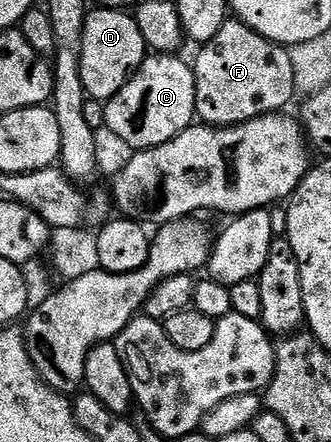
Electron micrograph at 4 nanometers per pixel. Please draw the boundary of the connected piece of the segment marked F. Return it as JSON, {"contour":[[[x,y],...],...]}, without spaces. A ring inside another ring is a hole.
{"contour":[[[236,17],[227,18],[225,25],[212,37],[212,41],[201,44],[198,60],[193,60],[196,81],[196,115],[203,124],[211,127],[235,127],[262,115],[282,113],[290,102],[295,102],[293,89],[292,57],[281,43],[273,43],[244,25]]]}

